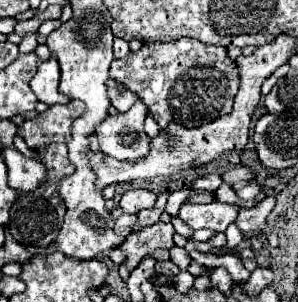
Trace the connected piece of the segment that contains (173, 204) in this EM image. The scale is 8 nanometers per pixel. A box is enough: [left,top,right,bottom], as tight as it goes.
[165,187,198,216]

